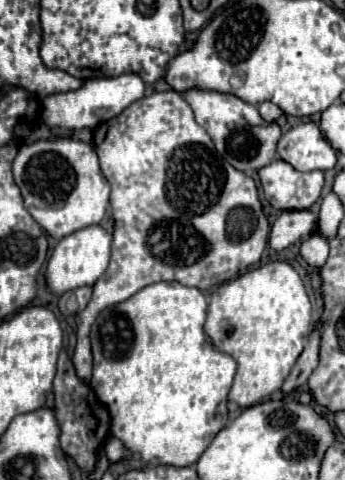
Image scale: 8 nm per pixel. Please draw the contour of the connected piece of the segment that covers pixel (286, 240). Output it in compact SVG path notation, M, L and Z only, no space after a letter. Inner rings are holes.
M289 210L283 212L273 228L271 228L271 248L283 250L295 242L299 242L303 236L311 234L315 230L315 214L311 210Z

